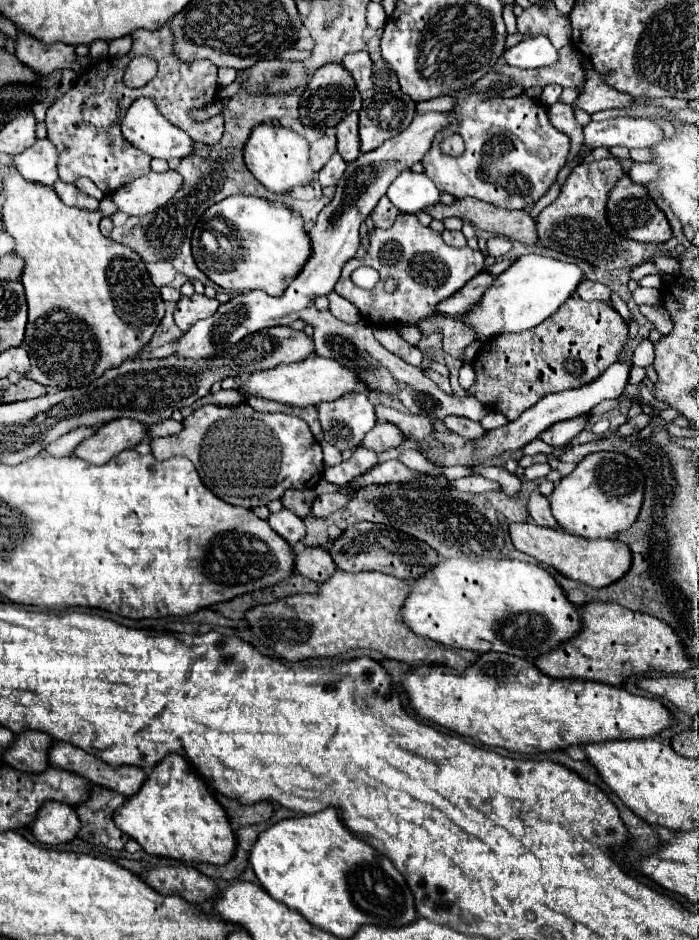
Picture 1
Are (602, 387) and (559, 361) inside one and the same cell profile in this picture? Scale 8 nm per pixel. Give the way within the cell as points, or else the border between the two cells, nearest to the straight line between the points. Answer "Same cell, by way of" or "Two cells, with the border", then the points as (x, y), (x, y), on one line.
Two cells, with the border (530, 407), (536, 405), (546, 395), (567, 391), (568, 389), (577, 389), (582, 387), (582, 385), (591, 383), (612, 363), (619, 359)

